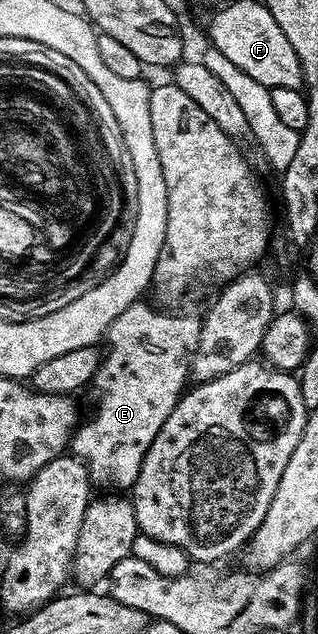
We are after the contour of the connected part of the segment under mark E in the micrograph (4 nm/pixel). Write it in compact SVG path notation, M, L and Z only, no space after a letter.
M140 301L129 305L129 309L125 309L125 313L121 313L121 317L117 317L117 321L113 321L113 325L109 325L105 336L105 344L107 343L107 351L102 356L99 371L95 374L93 387L99 390L99 404L95 407L91 419L84 418L79 426L75 428L71 442L70 450L81 460L87 467L87 475L90 477L92 484L96 488L102 489L107 493L123 493L126 492L137 481L137 473L141 473L141 461L145 461L145 453L149 453L149 445L153 445L153 437L157 437L157 433L161 433L161 425L165 425L165 421L169 421L169 413L173 413L173 409L183 398L189 387L191 379L191 362L195 356L197 349L197 341L199 340L199 324L198 318L194 319L191 315L170 315L167 309L160 309L158 306L150 307L147 301Z

